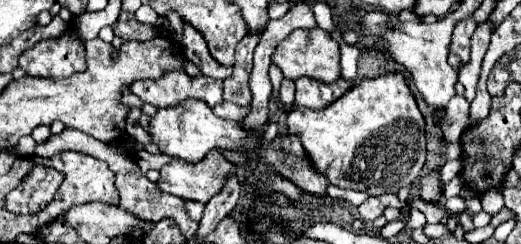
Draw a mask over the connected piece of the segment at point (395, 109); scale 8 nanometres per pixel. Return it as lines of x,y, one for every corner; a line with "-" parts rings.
384,74
374,80
362,80
334,104
318,112
304,106
294,106
290,112
288,134
300,136
300,142
312,160
312,168
316,168
316,172
324,172
330,184
348,190
362,190
368,196
380,196
388,192
396,194
400,188
410,186
418,178
426,158
424,118
402,74

